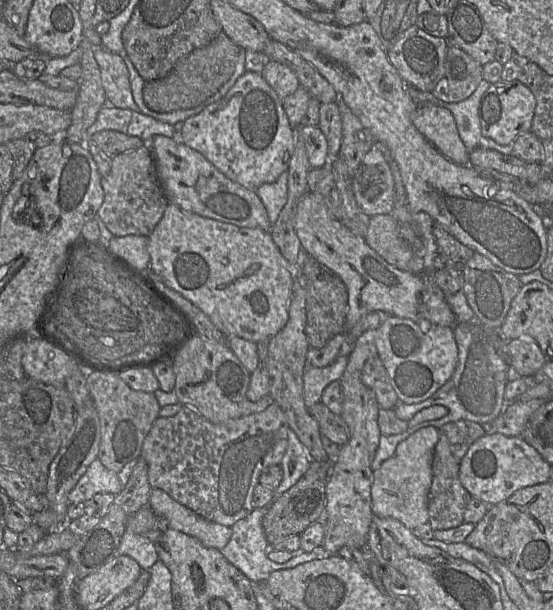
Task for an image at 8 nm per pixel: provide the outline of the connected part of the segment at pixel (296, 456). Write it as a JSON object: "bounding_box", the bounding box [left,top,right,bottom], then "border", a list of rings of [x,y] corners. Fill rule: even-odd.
{"bounding_box":[273,428,311,499],"border":[[[290,428],[288,430],[287,449],[280,463],[283,470],[283,477],[279,485],[273,490],[274,499],[295,485],[305,474],[310,463],[311,457],[306,447]]]}

